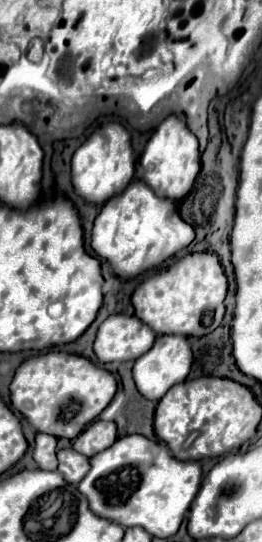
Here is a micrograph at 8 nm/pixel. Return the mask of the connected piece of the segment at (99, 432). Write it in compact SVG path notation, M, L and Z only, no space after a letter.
M95 419L85 431L81 431L75 439L73 439L73 449L93 457L95 453L101 453L103 449L111 447L117 439L117 427L113 421L101 421Z

